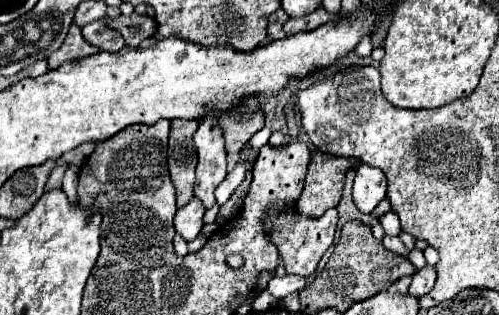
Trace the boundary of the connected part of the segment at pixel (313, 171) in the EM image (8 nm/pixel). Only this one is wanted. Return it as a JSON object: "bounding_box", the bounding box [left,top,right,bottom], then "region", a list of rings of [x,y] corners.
{"bounding_box":[296,151,356,217],"region":[[[314,151],[306,173],[304,191],[296,201],[296,211],[308,217],[318,217],[336,207],[342,199],[346,173],[354,169],[354,165],[356,159]]]}

